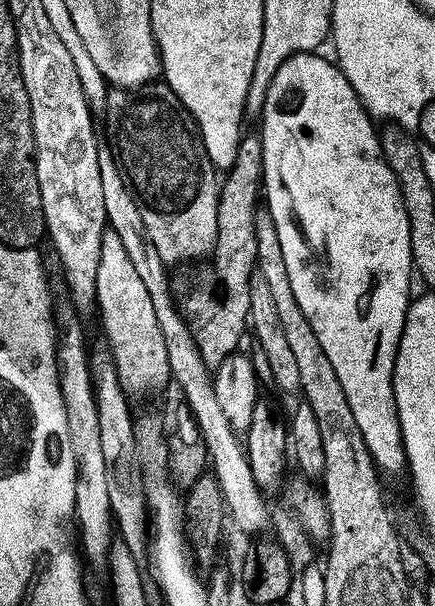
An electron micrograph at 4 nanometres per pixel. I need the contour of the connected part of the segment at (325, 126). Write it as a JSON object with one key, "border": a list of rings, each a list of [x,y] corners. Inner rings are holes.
{"border":[[[320,52],[296,53],[291,55],[275,71],[275,79],[271,79],[271,87],[267,87],[267,99],[260,102],[261,129],[259,136],[263,147],[263,201],[267,204],[267,212],[275,223],[275,231],[279,231],[279,244],[283,247],[283,263],[287,263],[287,275],[291,278],[291,291],[295,291],[295,299],[307,315],[307,323],[315,331],[323,352],[335,367],[335,376],[339,379],[339,387],[343,387],[343,395],[347,395],[347,404],[351,406],[351,415],[355,415],[355,423],[363,435],[363,443],[367,443],[367,451],[377,464],[378,470],[386,478],[404,474],[407,469],[405,460],[405,444],[401,434],[401,424],[397,414],[397,400],[393,390],[393,372],[397,362],[397,348],[405,326],[405,312],[411,304],[409,297],[409,280],[414,280],[415,270],[411,259],[411,231],[407,227],[407,211],[403,211],[403,199],[397,190],[395,175],[391,175],[391,167],[387,167],[385,157],[381,153],[381,139],[378,130],[373,130],[374,118],[370,116],[357,97],[341,70],[332,60],[320,57]]]}

